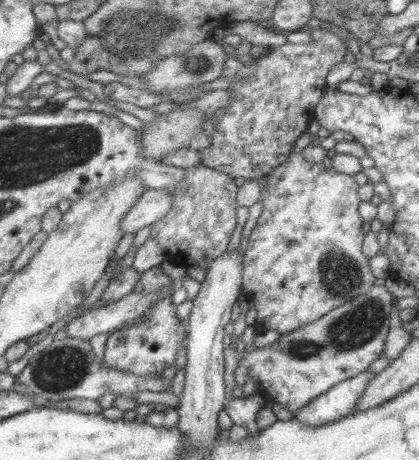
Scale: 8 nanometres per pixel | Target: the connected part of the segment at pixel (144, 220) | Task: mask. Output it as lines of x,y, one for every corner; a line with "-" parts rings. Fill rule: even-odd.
165,189
147,190
121,222
121,231
124,234
139,235
142,228
153,226
161,218
167,217
167,214
172,210
172,201
173,198

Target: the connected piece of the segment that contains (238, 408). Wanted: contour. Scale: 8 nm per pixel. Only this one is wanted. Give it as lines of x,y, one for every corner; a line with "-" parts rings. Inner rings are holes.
255,385
249,396
230,396
225,410
230,414
233,422
247,426
250,436
257,436
262,428
257,424
257,414
265,406
269,406
270,399
264,391
259,392
260,385

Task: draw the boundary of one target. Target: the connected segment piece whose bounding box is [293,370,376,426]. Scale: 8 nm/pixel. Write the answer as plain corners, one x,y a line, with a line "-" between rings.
364,370
359,376
340,382
328,393
311,401
293,417
305,422
307,426
325,426
325,424
341,420
351,415
353,409
357,409
361,397
365,396
365,389
375,376
369,370

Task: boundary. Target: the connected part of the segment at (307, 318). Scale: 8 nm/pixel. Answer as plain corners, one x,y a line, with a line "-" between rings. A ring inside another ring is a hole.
307,132
299,136
299,140
295,142
293,146
293,152
289,156
287,162
283,162
276,170
273,170
271,174
265,177
262,181
266,183
266,188
262,188
262,194
260,203
262,204
262,214
252,230
252,233
248,240
248,246
244,253
245,259
245,272
244,272
244,286
242,287
243,294
250,295
254,308
258,312
258,316
255,322
255,327
258,331
273,329
277,330
281,334
291,333
303,326
309,326
313,322
318,322
321,318
332,313
339,306
347,305
351,299
359,295
363,295
373,288
377,278
369,266
369,258
364,254
364,243
368,237
368,233
365,232
365,220
362,218
360,212
360,205
362,204
360,198
360,187
355,178
352,175
345,174
344,172
334,170
332,168
325,168
322,163
313,163
305,158
305,147
313,143
311,135

